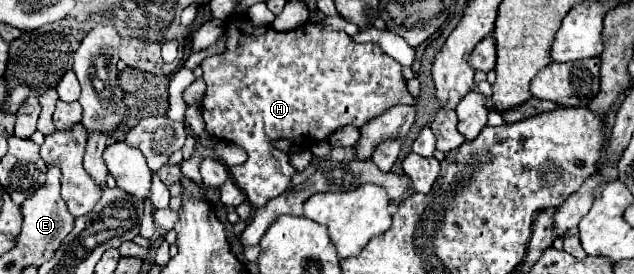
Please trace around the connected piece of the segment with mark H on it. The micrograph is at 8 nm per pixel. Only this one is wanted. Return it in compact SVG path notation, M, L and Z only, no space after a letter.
M245 16L229 20L225 36L227 52L201 62L203 80L207 84L201 114L209 134L245 148L249 156L247 162L243 166L233 166L229 172L255 208L265 206L275 196L283 194L295 174L295 168L289 164L289 156L275 150L275 140L285 138L297 146L311 146L313 142L327 140L341 126L351 124L361 128L371 118L387 112L391 106L413 106L417 102L407 92L401 66L375 42L355 44L345 32L331 32L311 22L291 32L273 32L271 26L253 26Z

